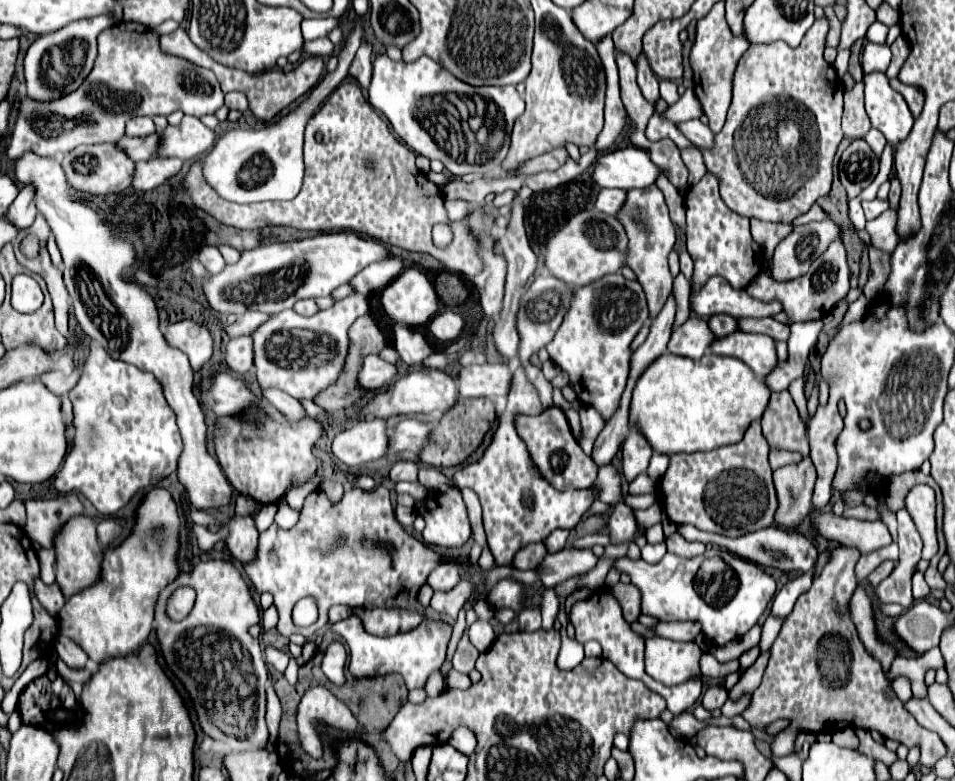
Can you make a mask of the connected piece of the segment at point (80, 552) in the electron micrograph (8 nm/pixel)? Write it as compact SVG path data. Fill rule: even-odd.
M79 514L75 518L69 518L55 534L53 538L53 550L57 556L55 562L55 572L57 572L57 584L61 586L65 598L71 598L71 594L95 584L97 574L99 574L99 564L101 564L101 548L97 544L95 536L95 522L87 514Z

